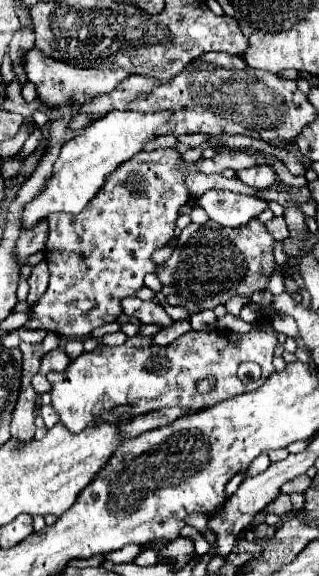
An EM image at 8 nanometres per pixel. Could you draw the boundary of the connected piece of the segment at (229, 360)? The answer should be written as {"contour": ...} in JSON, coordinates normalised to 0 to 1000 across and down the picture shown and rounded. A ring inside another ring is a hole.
{"contour":[[[818,552],[812,556],[812,569],[787,573],[774,580],[737,580],[737,576],[693,576],[693,573],[661,573],[661,576],[586,576],[574,583],[561,583],[555,590],[542,590],[524,601],[492,601],[480,597],[480,583],[448,583],[429,580],[417,587],[398,587],[398,594],[386,601],[317,601],[298,604],[292,611],[260,611],[254,618],[241,618],[241,625],[229,625],[210,642],[197,646],[154,646],[154,663],[166,667],[160,674],[160,701],[172,705],[179,719],[191,722],[191,733],[223,747],[223,750],[254,750],[273,740],[304,736],[304,726],[317,726],[317,719],[367,708],[367,705],[411,705],[411,715],[398,719],[398,726],[436,722],[436,719],[461,719],[480,715],[492,708],[517,708],[517,705],[567,705],[567,708],[655,708],[668,701],[687,701],[712,691],[730,691],[743,684],[768,684],[787,677],[806,677],[824,670],[824,663],[862,646],[856,639],[856,608],[862,608],[862,590],[868,590],[868,576],[856,573],[856,566]],[[755,628],[806,628],[824,639],[824,656],[799,667],[762,667],[743,656],[743,639]],[[636,656],[668,656],[674,660],[674,674],[649,684],[624,684],[618,681],[618,663]]]}

